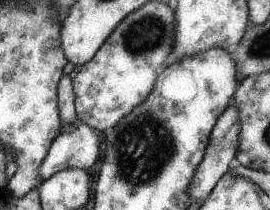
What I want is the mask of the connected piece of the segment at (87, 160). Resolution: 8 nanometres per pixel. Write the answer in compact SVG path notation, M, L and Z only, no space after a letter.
M77 118L72 125L64 125L64 130L60 131L59 138L51 144L50 154L44 161L40 175L43 181L51 179L52 175L69 168L79 168L88 170L96 163L100 155L100 145L104 142L102 133L86 124L82 119Z

